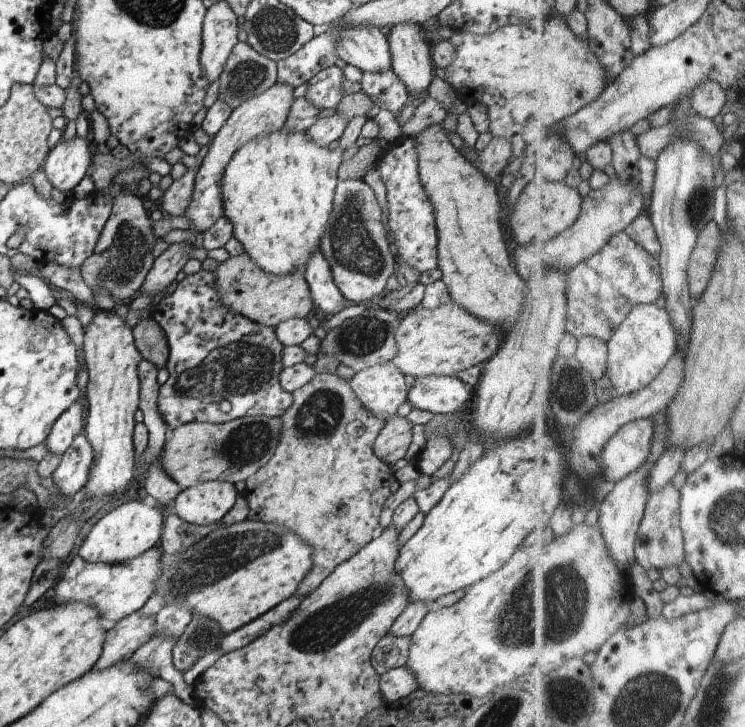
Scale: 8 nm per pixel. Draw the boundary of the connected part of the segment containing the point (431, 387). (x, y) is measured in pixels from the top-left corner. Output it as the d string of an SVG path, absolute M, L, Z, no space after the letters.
M432 376L416 379L413 387L409 388L407 401L412 403L414 408L431 412L432 414L452 414L466 412L473 404L473 392L455 376Z

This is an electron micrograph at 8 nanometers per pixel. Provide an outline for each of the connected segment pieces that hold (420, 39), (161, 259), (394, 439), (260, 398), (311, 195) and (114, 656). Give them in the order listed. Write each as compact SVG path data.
M402 24L387 32L394 75L414 99L429 88L432 74L432 43L420 25Z
M184 242L169 245L168 249L155 259L138 295L155 297L164 288L168 288L189 261L190 248L193 246L194 244Z
M397 414L386 423L376 438L373 450L376 456L388 465L394 465L404 456L412 444L412 427L406 418Z
M201 269L194 275L187 275L186 278L178 284L178 287L174 290L171 296L168 296L168 298L162 298L162 300L158 302L155 306L155 310L153 310L153 313L151 314L151 318L163 329L170 350L169 358L165 367L168 373L170 373L170 378L160 386L159 400L157 403L160 415L163 417L168 428L174 429L178 426L195 421L199 421L200 423L225 424L247 415L253 415L254 417L259 415L266 417L282 417L284 412L286 412L286 410L288 410L292 405L293 397L290 393L285 392L279 384L279 375L284 368L281 360L281 353L283 352L284 346L278 341L275 334L275 328L251 322L244 316L237 316L228 308L225 308L221 304L219 293L215 290L214 273Z
M364 115L350 119L339 139L340 145L334 151L311 142L304 131L287 132L282 128L253 139L233 155L221 181L224 216L232 222L233 238L242 244L244 251L261 270L273 276L285 276L297 269L306 268L319 250L332 215L337 171L342 164L343 152L361 138L362 128L368 119Z
M139 611L114 625L109 625L100 659L93 670L106 669L125 659L130 659L140 646L149 642L154 628L155 616L141 616Z

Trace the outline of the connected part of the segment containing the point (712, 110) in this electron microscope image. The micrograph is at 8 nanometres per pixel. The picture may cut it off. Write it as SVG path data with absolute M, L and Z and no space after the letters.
M708 79L694 92L693 106L702 116L720 120L720 114L724 112L728 100L728 90L721 82Z

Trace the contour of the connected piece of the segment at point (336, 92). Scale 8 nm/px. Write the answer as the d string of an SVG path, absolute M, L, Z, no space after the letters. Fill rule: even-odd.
M333 65L323 69L308 82L305 98L316 109L337 109L343 100L344 80L344 72L339 67Z

